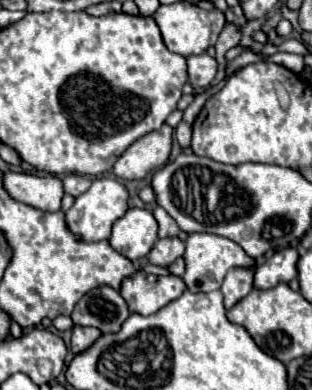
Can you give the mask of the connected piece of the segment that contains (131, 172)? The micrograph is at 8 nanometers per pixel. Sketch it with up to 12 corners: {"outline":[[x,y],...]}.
{"outline":[[172,128],[138,138],[112,172],[140,180],[168,162]]}

